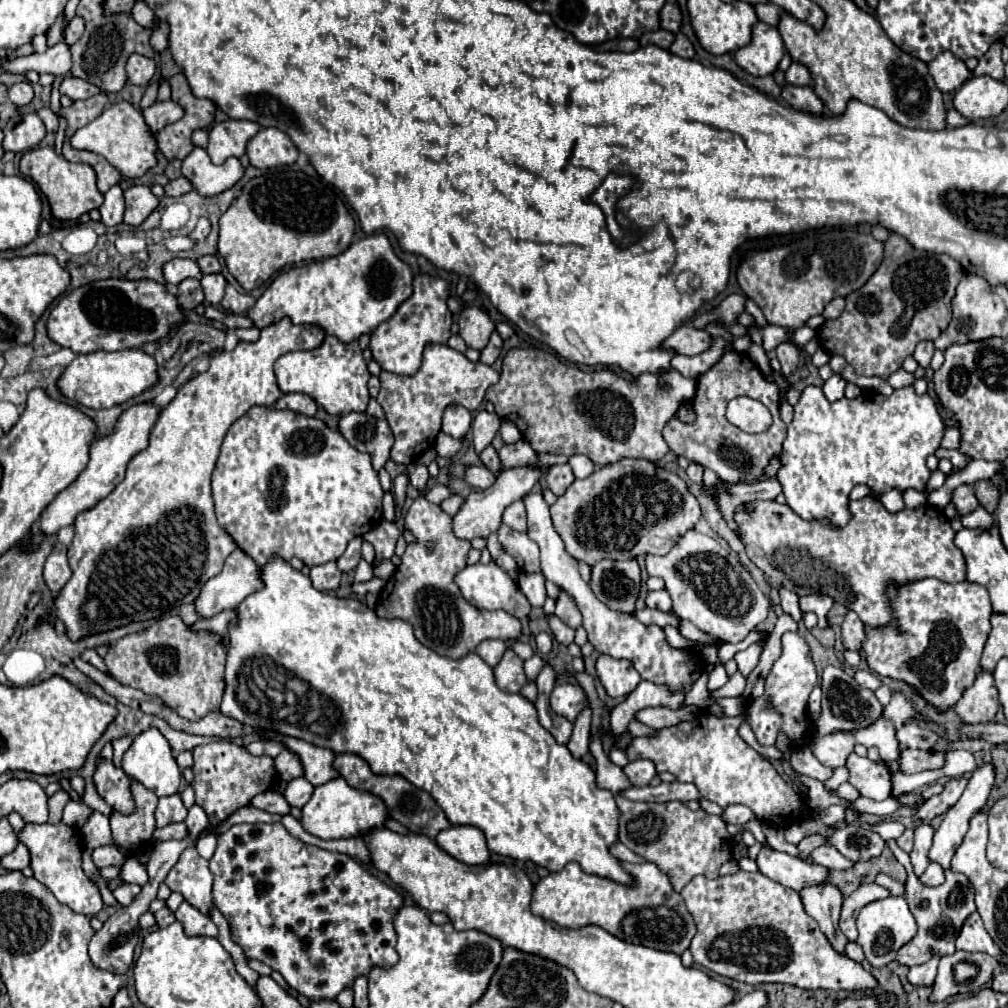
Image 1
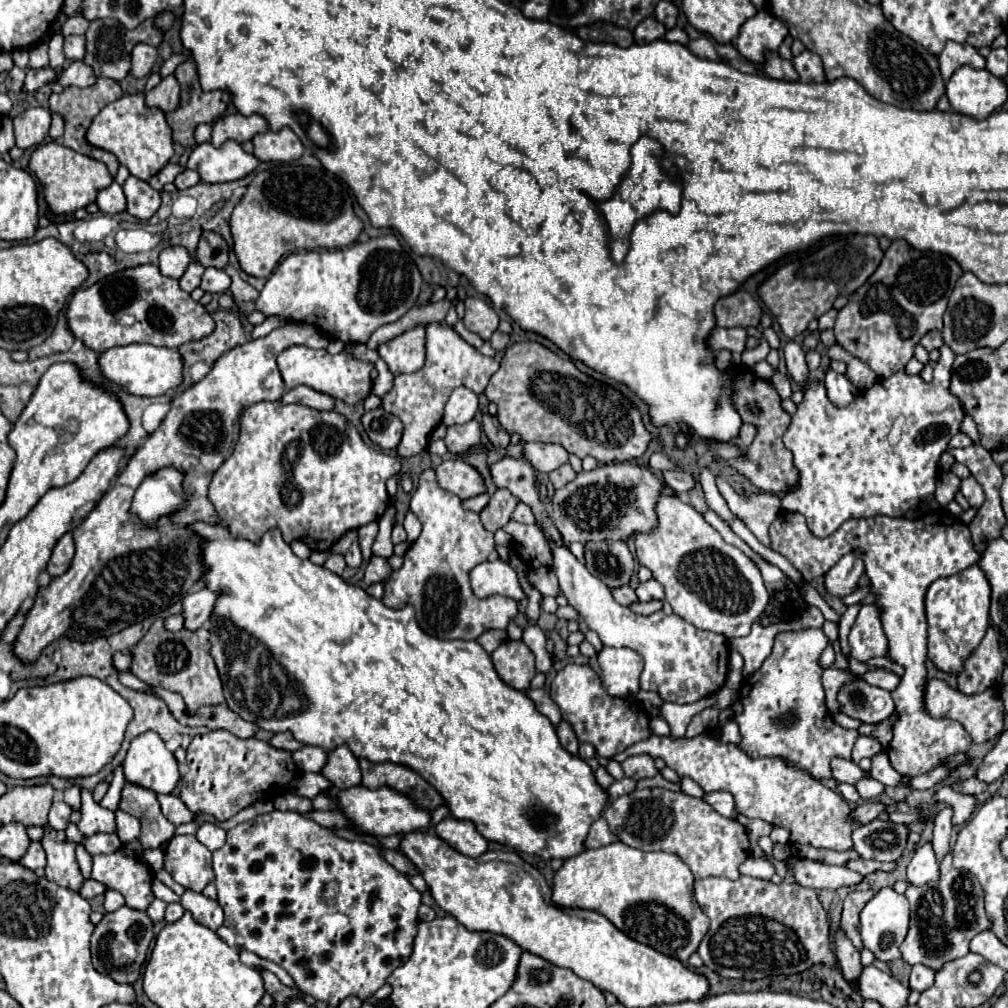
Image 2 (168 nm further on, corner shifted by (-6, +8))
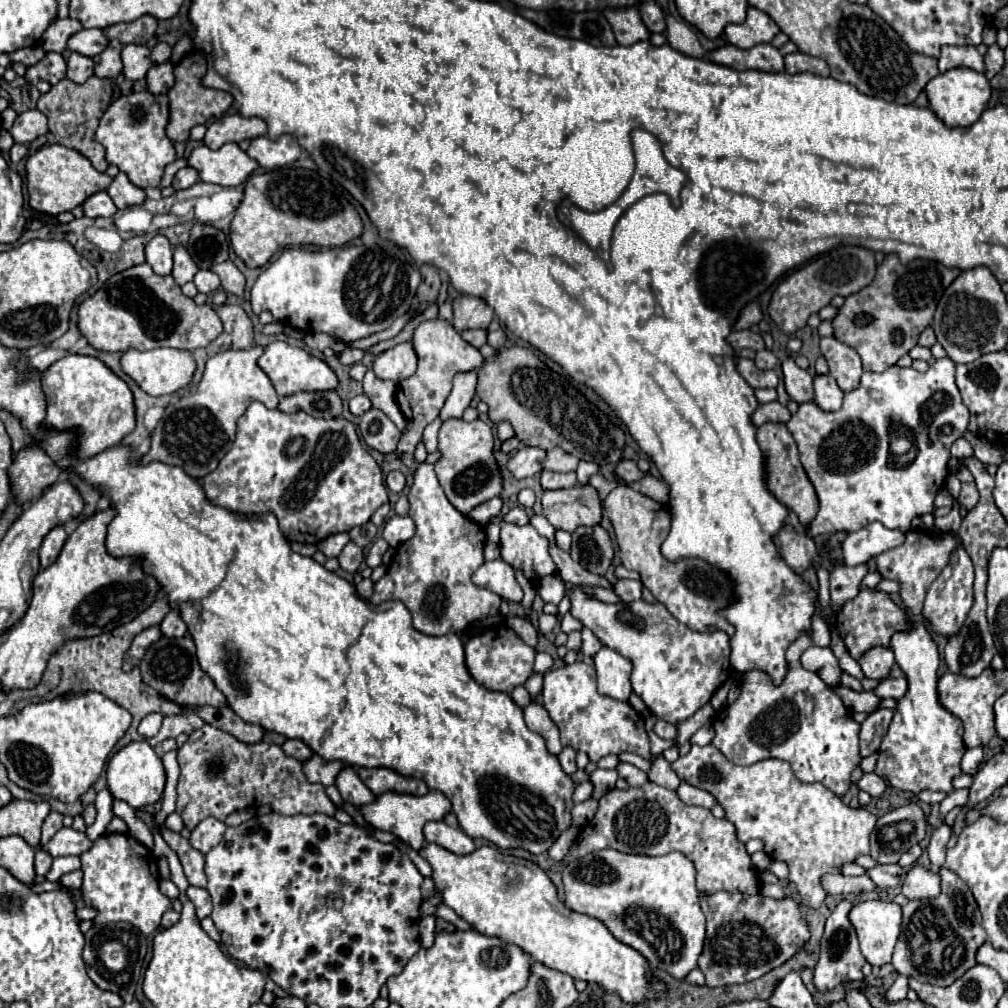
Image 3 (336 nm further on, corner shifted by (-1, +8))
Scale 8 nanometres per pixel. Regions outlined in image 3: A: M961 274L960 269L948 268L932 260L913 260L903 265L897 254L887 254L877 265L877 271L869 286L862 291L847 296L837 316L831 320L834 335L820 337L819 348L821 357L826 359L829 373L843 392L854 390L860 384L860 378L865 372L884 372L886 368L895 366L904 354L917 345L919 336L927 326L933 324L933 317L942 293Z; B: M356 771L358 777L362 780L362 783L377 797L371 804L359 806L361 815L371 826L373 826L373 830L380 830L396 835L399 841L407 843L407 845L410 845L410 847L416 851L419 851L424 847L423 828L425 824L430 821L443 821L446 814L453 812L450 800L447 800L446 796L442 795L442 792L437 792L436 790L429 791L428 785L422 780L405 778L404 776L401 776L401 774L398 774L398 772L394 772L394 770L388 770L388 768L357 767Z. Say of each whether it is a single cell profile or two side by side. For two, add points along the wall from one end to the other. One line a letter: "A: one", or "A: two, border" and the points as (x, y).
A: two, border (832, 336), (849, 345), (857, 353), (863, 370)
B: two, border (429, 791), (424, 795), (385, 791), (377, 797)

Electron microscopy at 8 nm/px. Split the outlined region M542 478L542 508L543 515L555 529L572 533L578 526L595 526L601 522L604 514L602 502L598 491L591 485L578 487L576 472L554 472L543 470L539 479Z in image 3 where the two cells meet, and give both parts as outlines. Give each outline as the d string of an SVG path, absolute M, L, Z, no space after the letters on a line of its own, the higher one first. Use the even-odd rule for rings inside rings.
M543 470L539 479L542 478L542 487L540 490L559 490L575 488L578 485L576 472L554 472L552 470Z
M591 485L584 487L542 491L543 515L555 529L572 533L578 526L595 526L604 514L598 491Z

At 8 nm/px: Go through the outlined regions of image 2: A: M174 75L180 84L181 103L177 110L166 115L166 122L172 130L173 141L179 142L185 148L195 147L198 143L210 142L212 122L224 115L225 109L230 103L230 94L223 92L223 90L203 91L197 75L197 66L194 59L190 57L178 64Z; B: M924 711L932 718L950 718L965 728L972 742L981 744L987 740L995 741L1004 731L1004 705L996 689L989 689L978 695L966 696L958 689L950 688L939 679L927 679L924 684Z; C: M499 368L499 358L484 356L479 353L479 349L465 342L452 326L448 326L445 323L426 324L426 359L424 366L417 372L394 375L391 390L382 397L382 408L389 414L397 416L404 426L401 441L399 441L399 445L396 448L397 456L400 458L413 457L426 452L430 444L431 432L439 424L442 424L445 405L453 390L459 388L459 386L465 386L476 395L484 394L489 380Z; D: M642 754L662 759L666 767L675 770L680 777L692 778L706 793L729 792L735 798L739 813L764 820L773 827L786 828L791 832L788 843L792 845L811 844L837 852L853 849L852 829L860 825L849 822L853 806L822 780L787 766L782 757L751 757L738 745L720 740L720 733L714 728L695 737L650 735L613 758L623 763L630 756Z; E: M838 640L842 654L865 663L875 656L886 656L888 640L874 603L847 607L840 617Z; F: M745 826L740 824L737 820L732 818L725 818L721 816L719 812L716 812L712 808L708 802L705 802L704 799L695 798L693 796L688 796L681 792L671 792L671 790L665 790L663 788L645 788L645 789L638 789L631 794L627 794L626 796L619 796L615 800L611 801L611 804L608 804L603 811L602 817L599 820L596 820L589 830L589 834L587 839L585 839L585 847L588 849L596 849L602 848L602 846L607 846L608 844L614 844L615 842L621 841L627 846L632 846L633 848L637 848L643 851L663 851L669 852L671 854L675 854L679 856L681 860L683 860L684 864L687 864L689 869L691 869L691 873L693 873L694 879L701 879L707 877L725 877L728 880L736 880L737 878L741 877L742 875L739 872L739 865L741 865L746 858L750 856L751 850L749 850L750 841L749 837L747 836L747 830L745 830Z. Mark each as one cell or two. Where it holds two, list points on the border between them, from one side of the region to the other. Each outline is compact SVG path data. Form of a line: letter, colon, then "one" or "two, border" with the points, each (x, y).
A: two, border (211, 125), (201, 122), (194, 129), (193, 136), (198, 142)
B: one
C: one
D: one
E: two, border (860, 605), (847, 636), (850, 655)
F: two, border (602, 816), (609, 828), (619, 840)

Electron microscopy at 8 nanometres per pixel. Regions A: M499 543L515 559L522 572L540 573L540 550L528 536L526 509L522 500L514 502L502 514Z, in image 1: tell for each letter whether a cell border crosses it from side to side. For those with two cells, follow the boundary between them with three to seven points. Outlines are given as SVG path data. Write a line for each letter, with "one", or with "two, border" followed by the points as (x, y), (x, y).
A: two, border (502, 524), (504, 523), (512, 529), (527, 533)

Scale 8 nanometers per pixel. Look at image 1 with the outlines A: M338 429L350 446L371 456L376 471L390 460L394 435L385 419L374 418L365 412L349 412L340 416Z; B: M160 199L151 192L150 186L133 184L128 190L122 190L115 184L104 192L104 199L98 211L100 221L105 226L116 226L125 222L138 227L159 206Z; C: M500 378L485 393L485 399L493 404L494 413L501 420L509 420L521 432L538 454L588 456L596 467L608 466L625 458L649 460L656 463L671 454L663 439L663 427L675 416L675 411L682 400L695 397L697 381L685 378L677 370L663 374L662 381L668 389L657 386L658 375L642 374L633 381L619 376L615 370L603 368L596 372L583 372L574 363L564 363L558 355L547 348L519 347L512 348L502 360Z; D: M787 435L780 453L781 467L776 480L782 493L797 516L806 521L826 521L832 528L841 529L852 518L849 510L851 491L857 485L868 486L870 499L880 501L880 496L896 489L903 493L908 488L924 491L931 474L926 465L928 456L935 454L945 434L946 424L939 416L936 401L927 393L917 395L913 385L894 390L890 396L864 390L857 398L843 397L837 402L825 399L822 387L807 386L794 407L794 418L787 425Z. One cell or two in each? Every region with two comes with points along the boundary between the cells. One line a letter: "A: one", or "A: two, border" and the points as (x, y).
A: one
B: two, border (124, 190), (124, 206), (124, 221)
C: one
D: one

